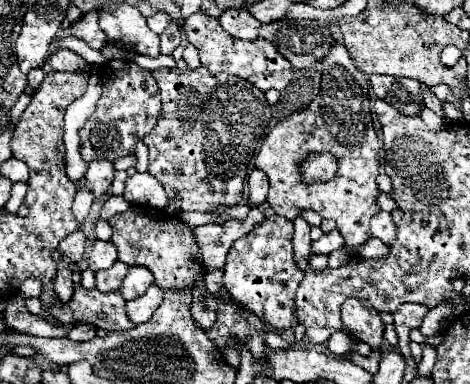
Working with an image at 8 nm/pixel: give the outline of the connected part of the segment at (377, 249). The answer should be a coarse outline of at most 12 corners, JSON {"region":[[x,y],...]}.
{"region":[[380,239],[366,241],[362,257],[386,257],[388,247]]}

